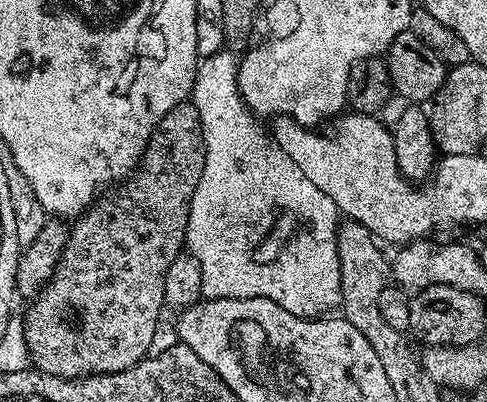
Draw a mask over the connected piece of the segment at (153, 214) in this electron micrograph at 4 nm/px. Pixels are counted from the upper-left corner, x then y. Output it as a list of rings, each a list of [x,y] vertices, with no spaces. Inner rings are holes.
[[[186,100],[180,102],[171,112],[159,120],[159,124],[153,128],[153,134],[149,137],[144,151],[135,167],[128,175],[125,187],[118,194],[113,194],[110,198],[98,197],[72,223],[73,231],[68,232],[65,238],[65,247],[62,251],[56,269],[53,271],[52,279],[45,283],[36,299],[37,311],[29,310],[25,314],[23,321],[23,337],[25,339],[25,349],[27,351],[28,361],[32,369],[50,374],[56,378],[89,378],[93,374],[114,374],[123,372],[131,368],[135,363],[141,362],[150,353],[149,345],[153,342],[153,337],[157,334],[157,317],[161,310],[166,309],[165,304],[165,277],[167,268],[171,268],[171,260],[175,260],[186,249],[185,233],[189,223],[189,213],[191,212],[191,200],[195,196],[195,188],[203,176],[203,164],[205,163],[205,145],[203,144],[203,132],[199,124],[199,109],[196,105],[192,106],[192,101]]]

